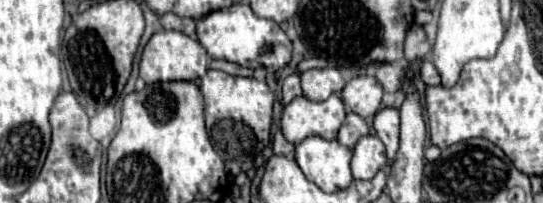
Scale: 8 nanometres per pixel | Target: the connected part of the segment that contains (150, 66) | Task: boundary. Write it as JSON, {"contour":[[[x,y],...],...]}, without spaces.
{"contour":[[[159,30],[151,36],[147,42],[141,64],[139,64],[139,76],[147,82],[169,82],[169,80],[199,80],[207,74],[207,52],[205,48],[191,36],[177,32],[177,30]]]}

